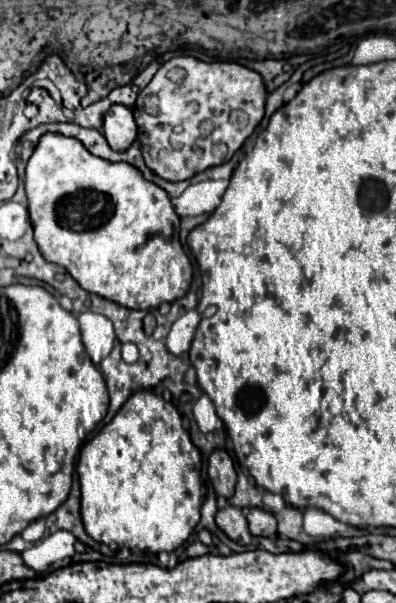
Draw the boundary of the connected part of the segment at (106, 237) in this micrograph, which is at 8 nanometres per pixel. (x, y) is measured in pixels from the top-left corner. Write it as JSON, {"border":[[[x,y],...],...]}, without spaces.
{"border":[[[45,134],[27,162],[25,190],[29,198],[29,214],[35,230],[35,242],[43,258],[47,262],[63,266],[83,290],[131,310],[159,308],[163,302],[173,302],[187,294],[183,292],[183,288],[175,292],[175,288],[167,288],[167,284],[147,284],[143,268],[135,264],[135,252],[139,252],[135,236],[143,236],[143,232],[147,232],[143,224],[151,224],[151,232],[171,232],[171,228],[179,228],[179,216],[173,212],[167,192],[153,182],[147,182],[135,166],[125,162],[113,164],[97,158],[89,154],[75,138]]]}

